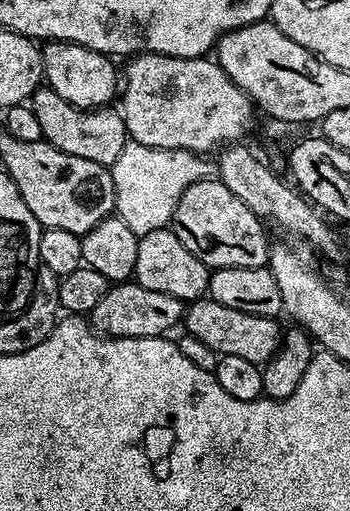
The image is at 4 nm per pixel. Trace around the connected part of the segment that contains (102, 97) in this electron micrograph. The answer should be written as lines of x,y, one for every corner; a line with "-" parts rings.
47,40
41,46
42,51
42,76
45,84
60,99
72,103
81,109
95,110
111,104
110,101
119,96
120,73
113,65
115,62
104,53
92,51
83,45
71,41

